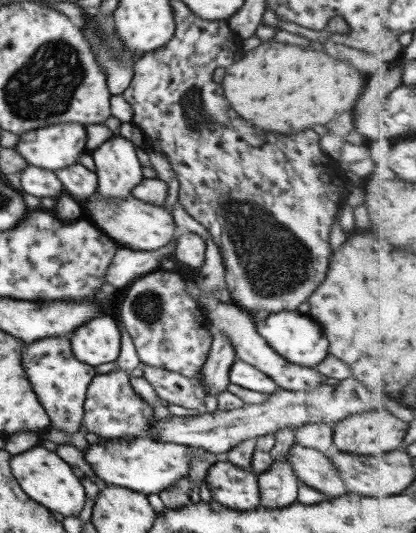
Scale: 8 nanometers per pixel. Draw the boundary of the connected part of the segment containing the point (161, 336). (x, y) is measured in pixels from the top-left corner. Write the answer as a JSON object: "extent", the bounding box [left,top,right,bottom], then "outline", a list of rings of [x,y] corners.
{"extent":[116,268,213,381],"outline":[[[161,268],[155,269],[153,272],[140,276],[137,281],[133,281],[129,289],[125,291],[125,295],[121,295],[118,301],[121,301],[121,305],[119,303],[116,305],[119,310],[118,319],[130,335],[139,363],[179,373],[179,376],[193,381],[193,377],[200,371],[206,359],[213,332],[203,319],[196,301],[188,294],[184,278],[174,272]]]}

